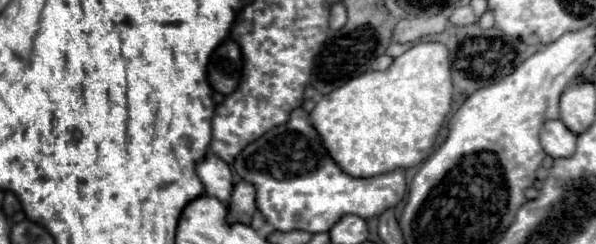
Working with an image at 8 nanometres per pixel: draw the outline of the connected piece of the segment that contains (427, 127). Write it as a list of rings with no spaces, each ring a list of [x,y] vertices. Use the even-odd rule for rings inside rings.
[[[418,43],[386,71],[368,71],[324,95],[310,113],[324,149],[350,177],[374,177],[422,163],[452,101],[450,61],[442,43]]]

